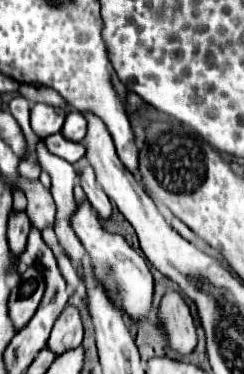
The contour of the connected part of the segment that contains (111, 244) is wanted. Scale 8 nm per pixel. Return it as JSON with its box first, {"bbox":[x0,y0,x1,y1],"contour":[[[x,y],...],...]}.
{"bbox":[71,201,153,321],"contour":[[[87,201],[77,207],[77,213],[73,215],[71,225],[73,225],[77,237],[81,239],[85,251],[91,257],[90,266],[95,277],[99,277],[99,281],[103,281],[105,285],[109,285],[111,279],[115,281],[115,287],[119,289],[119,295],[123,297],[123,311],[129,317],[133,317],[135,321],[149,315],[151,297],[153,297],[153,277],[151,277],[145,257],[135,253],[121,235],[105,231],[101,225],[101,219],[97,215],[93,215],[91,205]]]}

